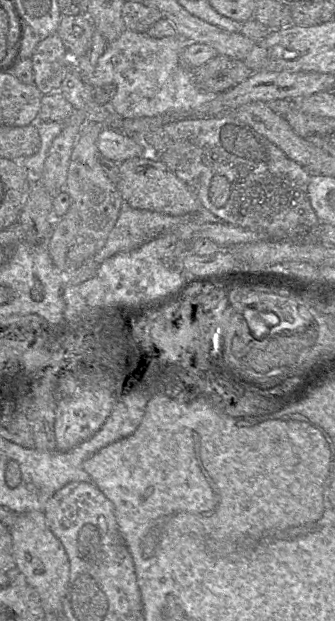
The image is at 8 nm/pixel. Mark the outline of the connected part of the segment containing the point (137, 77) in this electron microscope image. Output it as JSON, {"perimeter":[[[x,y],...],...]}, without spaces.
{"perimeter":[[[125,30],[116,40],[107,44],[99,57],[93,77],[92,88],[105,84],[116,86],[116,94],[110,109],[121,118],[150,118],[168,113],[191,117],[207,117],[210,105],[218,93],[202,92],[192,82],[192,71],[180,64],[180,54],[187,42],[178,35],[163,38],[150,37],[146,32]]]}

